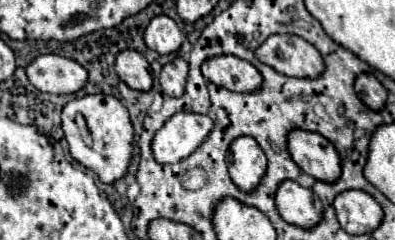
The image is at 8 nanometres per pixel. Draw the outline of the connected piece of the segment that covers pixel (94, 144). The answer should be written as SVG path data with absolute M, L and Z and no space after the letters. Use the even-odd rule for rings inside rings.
M85 95L81 99L69 101L63 107L61 117L69 151L77 163L95 171L103 183L115 183L127 175L127 167L133 157L133 125L129 111L119 99L111 95ZM79 113L85 119L85 127L83 123L77 123Z

